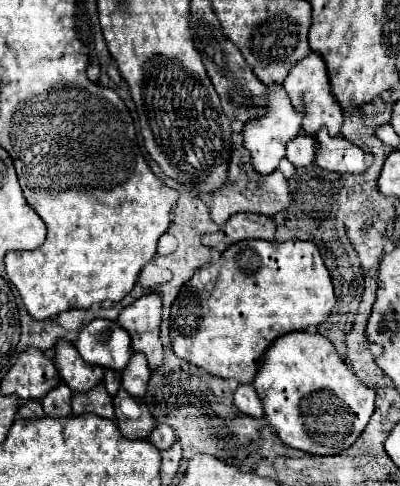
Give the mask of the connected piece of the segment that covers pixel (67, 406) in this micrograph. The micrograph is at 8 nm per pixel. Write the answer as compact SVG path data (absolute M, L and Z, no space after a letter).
M61 383L51 393L47 393L41 399L45 415L47 417L69 417L71 415L71 395L73 391L65 383Z

